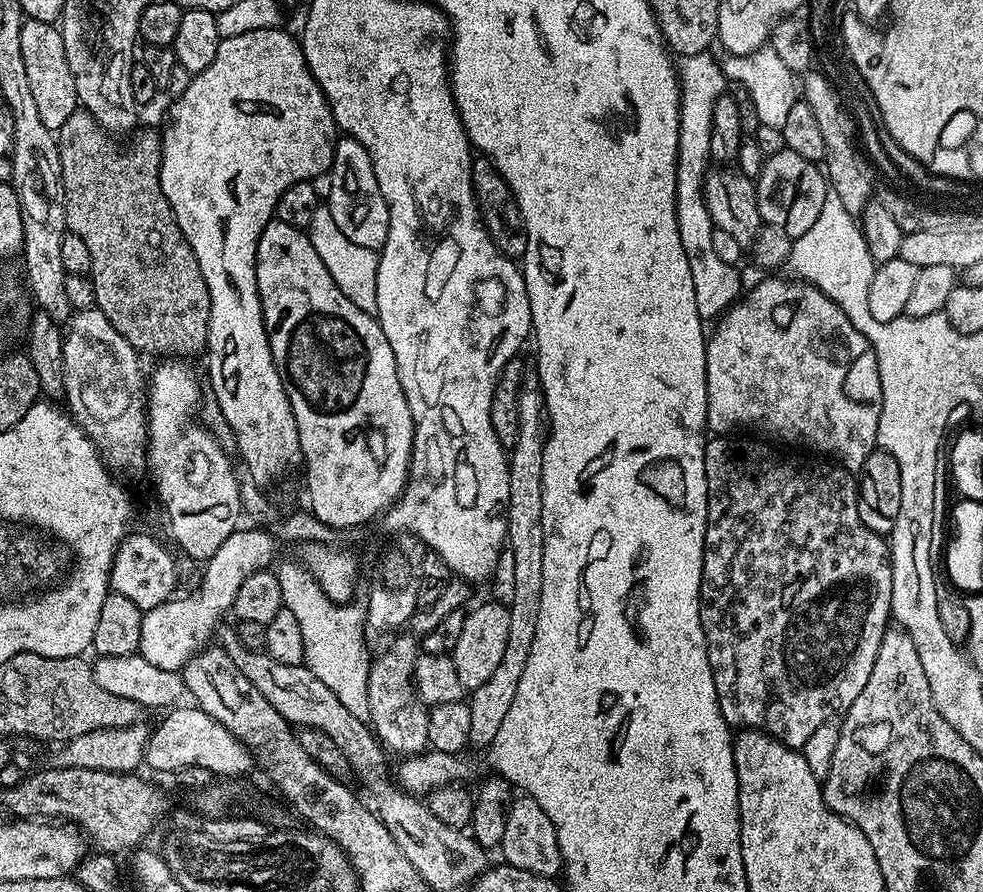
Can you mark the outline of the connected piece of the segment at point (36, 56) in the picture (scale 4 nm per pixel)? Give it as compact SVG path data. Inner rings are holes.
M25 19L22 26L22 58L26 62L26 75L38 114L50 131L59 133L60 127L78 110L74 74L70 74L70 62L66 62L66 46L56 24Z

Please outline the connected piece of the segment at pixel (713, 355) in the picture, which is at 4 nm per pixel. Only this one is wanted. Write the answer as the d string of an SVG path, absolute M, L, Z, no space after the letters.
M764 280L761 284L756 284L752 289L745 291L743 295L739 297L737 303L733 304L727 312L723 313L715 321L716 329L711 329L710 335L707 337L708 345L706 346L706 394L708 395L708 427L707 431L712 434L732 434L735 428L753 428L753 433L764 434L760 432L769 432L773 436L771 439L776 440L785 440L788 444L809 444L812 448L817 448L820 452L829 452L831 459L835 463L839 464L840 467L848 469L849 472L856 474L863 469L866 458L870 458L872 452L877 451L878 445L876 442L876 435L878 434L878 418L882 414L882 378L878 374L876 369L876 361L873 359L870 352L870 345L868 339L862 335L861 332L856 329L854 322L850 322L848 315L841 309L833 300L826 298L826 294L822 294L822 290L818 290L812 284L806 284L803 282L795 282L796 284L791 284L788 280Z

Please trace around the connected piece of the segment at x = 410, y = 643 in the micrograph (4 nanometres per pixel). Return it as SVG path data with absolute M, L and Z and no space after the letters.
M396 634L391 637L390 643L392 645L373 664L371 661L366 672L368 716L381 745L389 753L401 752L399 755L407 758L429 747L429 709L421 703L413 688L412 671L418 655L417 637L411 634Z

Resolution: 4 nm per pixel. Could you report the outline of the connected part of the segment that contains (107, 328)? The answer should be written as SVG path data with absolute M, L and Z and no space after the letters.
M97 307L73 311L63 329L63 338L64 398L72 419L92 439L93 446L109 469L117 473L147 469L146 449L150 433L146 372L140 369L141 353L132 348L114 326L110 326L110 318L106 318Z

